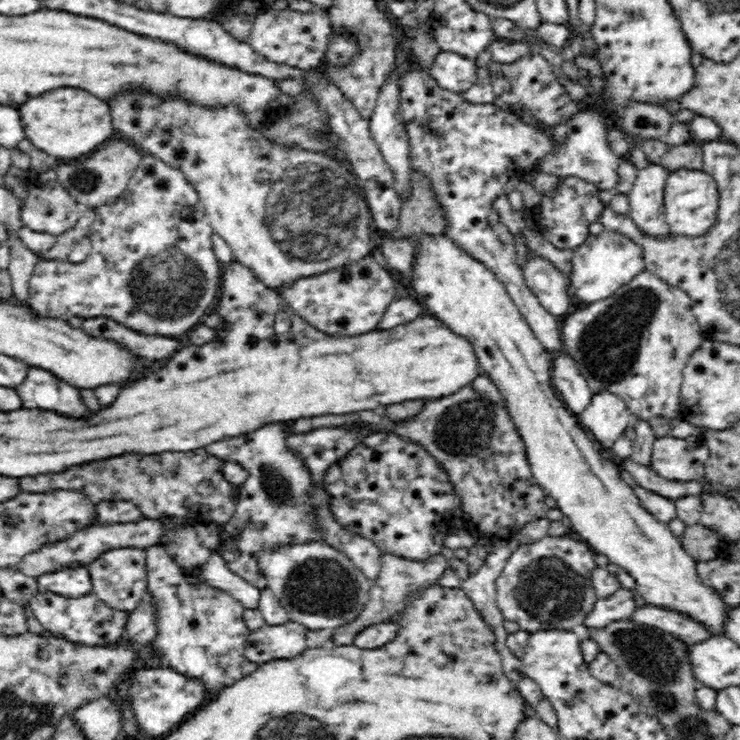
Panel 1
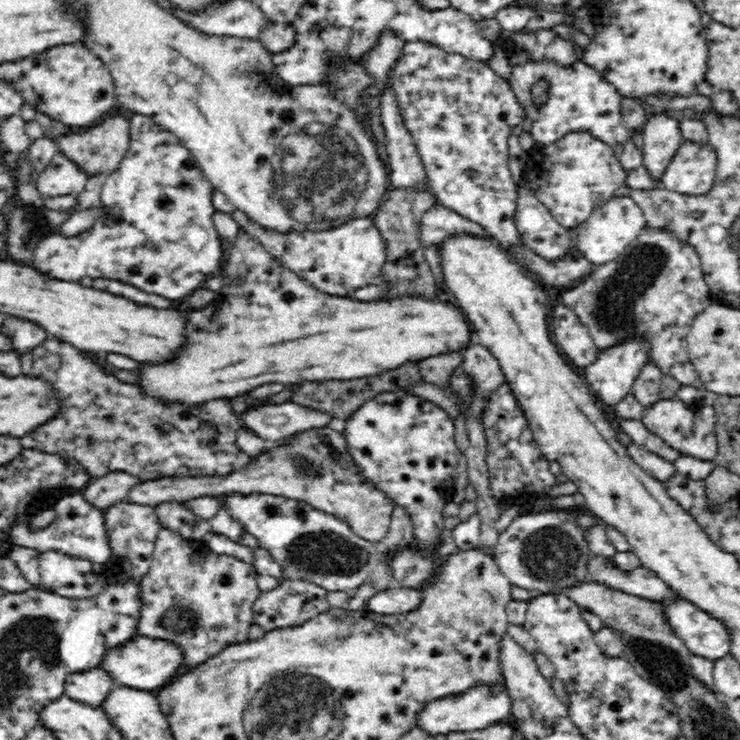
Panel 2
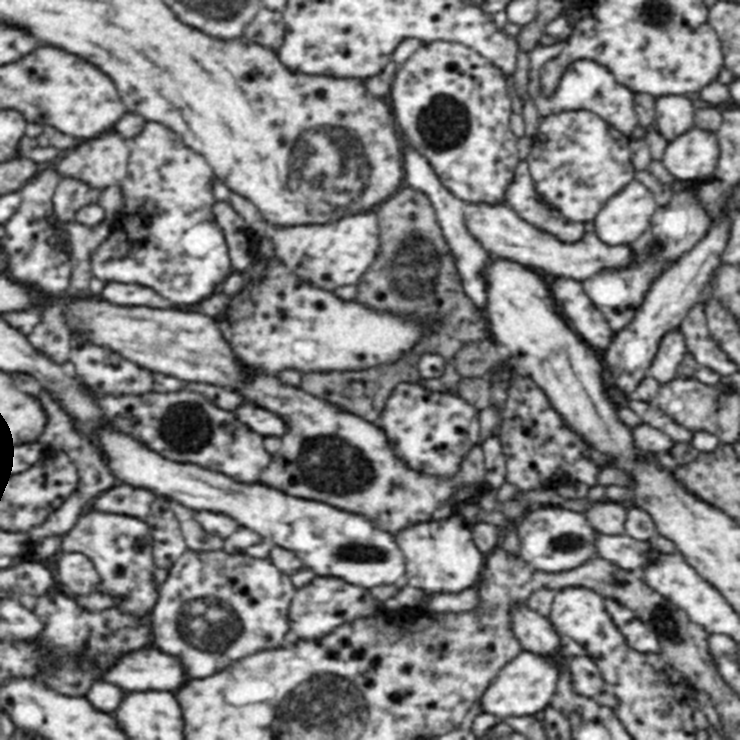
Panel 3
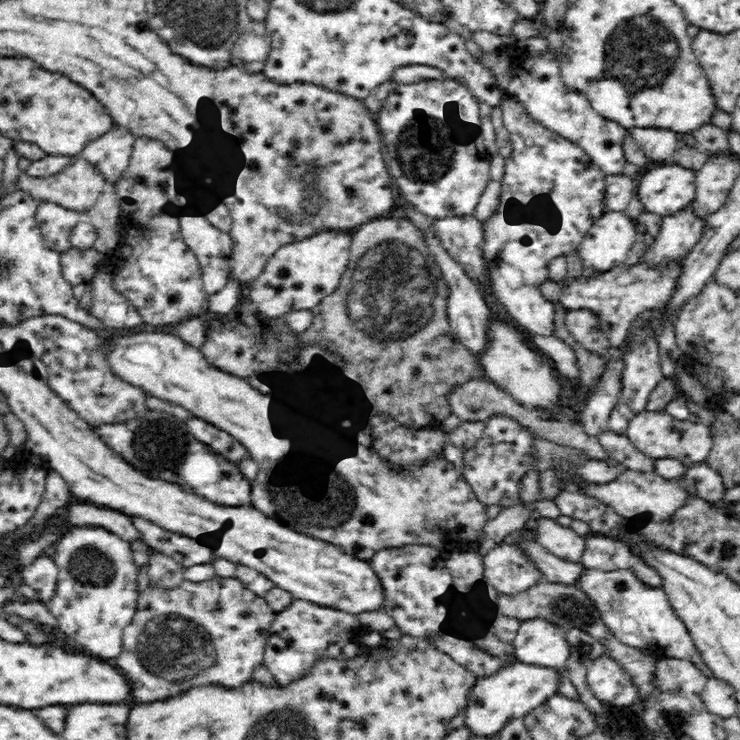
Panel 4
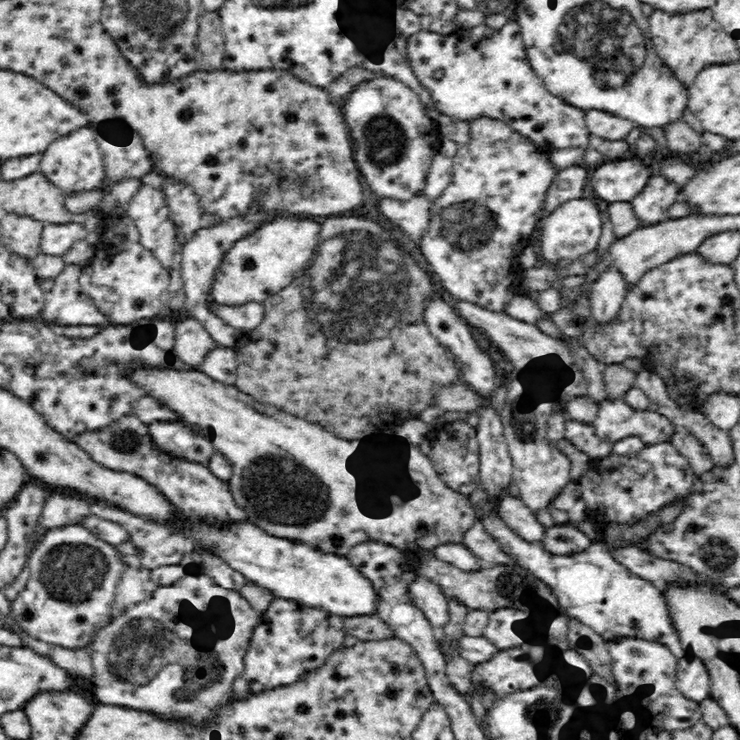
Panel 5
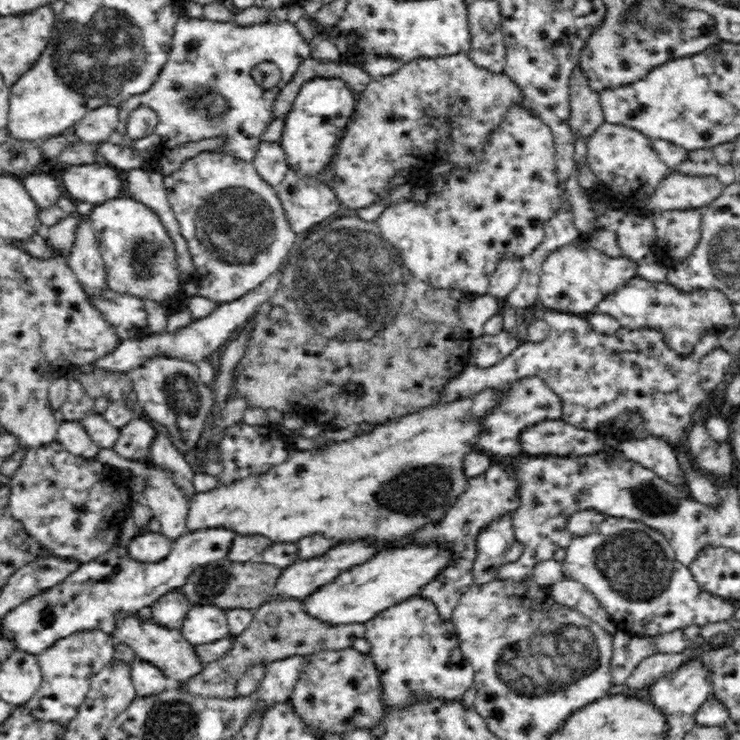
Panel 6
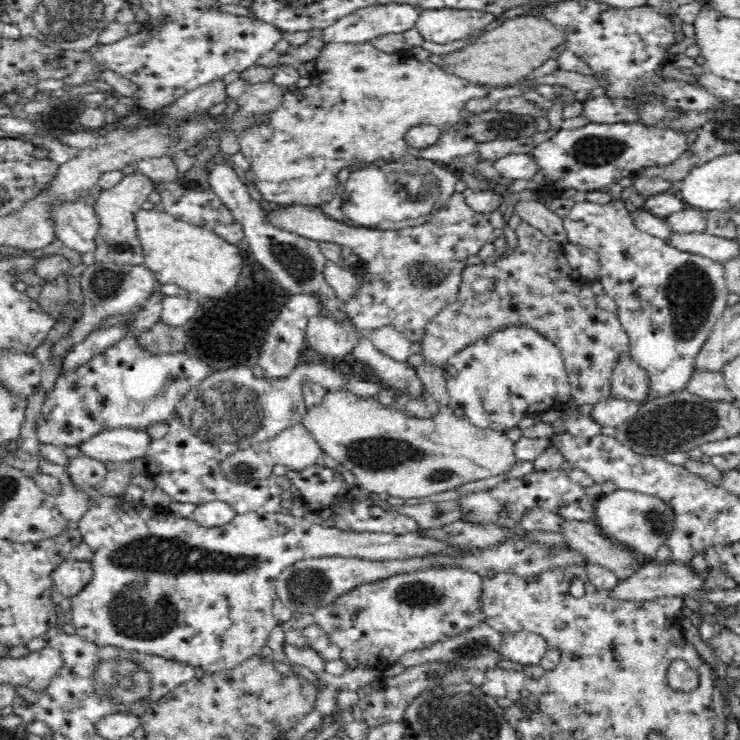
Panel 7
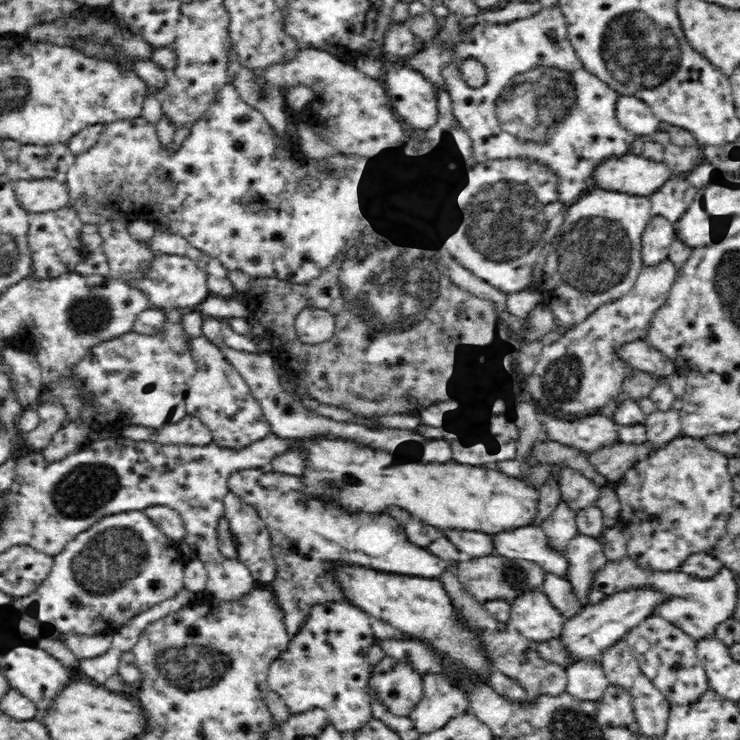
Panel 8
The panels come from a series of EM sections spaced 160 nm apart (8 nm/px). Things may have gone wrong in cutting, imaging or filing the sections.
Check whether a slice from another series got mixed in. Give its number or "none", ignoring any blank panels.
7

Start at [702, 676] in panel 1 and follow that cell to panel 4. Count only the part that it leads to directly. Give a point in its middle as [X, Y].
[640, 615]

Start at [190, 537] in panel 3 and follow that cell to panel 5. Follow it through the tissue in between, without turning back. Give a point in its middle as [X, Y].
[136, 586]

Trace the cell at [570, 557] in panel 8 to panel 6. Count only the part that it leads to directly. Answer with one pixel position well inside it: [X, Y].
[149, 548]

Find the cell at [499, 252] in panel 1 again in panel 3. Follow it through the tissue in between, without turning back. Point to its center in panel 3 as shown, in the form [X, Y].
[455, 107]

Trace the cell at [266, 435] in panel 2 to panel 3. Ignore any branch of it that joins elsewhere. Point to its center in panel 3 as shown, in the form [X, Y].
[259, 421]

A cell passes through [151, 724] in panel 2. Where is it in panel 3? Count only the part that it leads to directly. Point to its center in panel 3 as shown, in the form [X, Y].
[150, 721]

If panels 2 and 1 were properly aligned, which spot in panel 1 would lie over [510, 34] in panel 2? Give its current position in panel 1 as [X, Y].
[501, 64]

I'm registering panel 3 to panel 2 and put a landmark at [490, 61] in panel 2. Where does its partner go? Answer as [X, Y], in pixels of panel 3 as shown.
[497, 57]

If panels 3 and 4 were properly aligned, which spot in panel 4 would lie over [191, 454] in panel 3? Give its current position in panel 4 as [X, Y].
[163, 478]

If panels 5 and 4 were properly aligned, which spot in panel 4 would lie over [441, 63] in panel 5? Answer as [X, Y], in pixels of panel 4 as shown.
[482, 67]

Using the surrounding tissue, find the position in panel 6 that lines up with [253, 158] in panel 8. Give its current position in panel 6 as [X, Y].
[486, 158]

